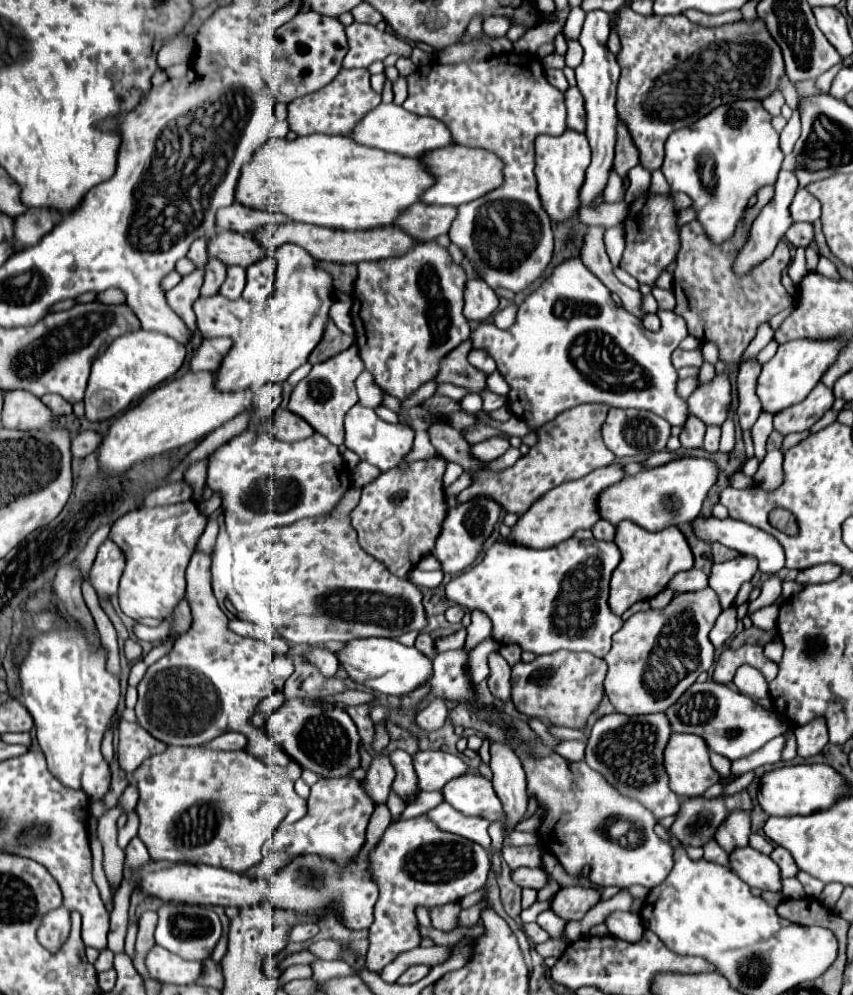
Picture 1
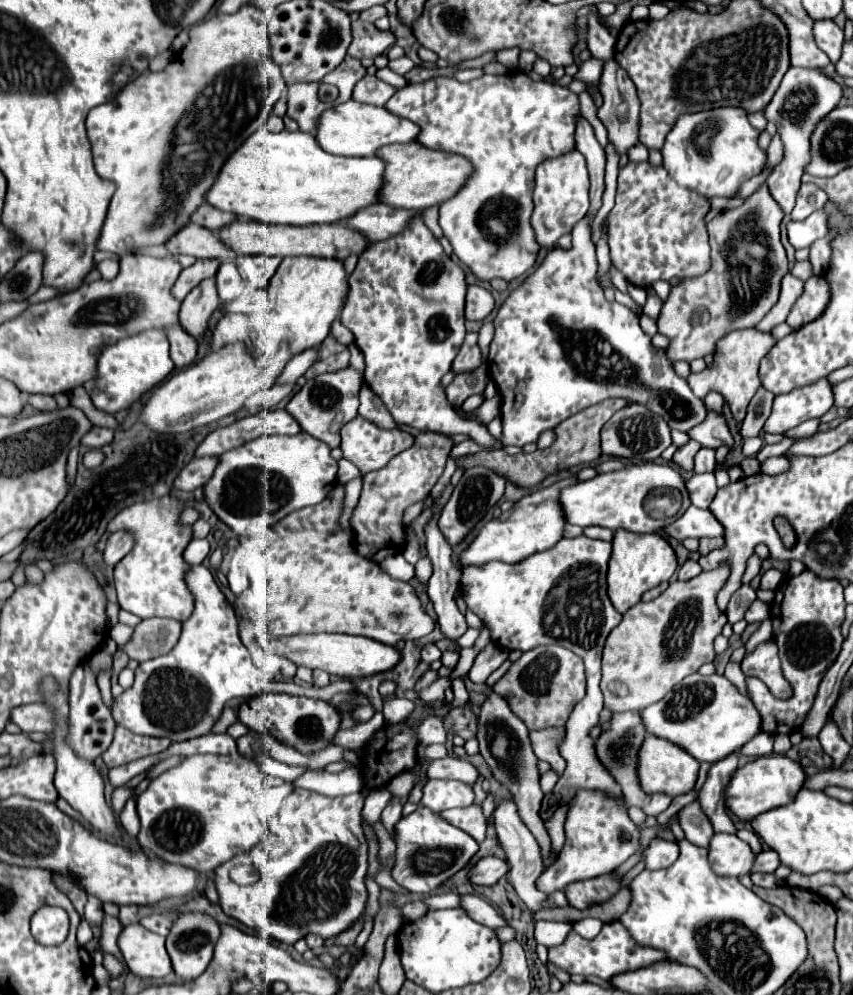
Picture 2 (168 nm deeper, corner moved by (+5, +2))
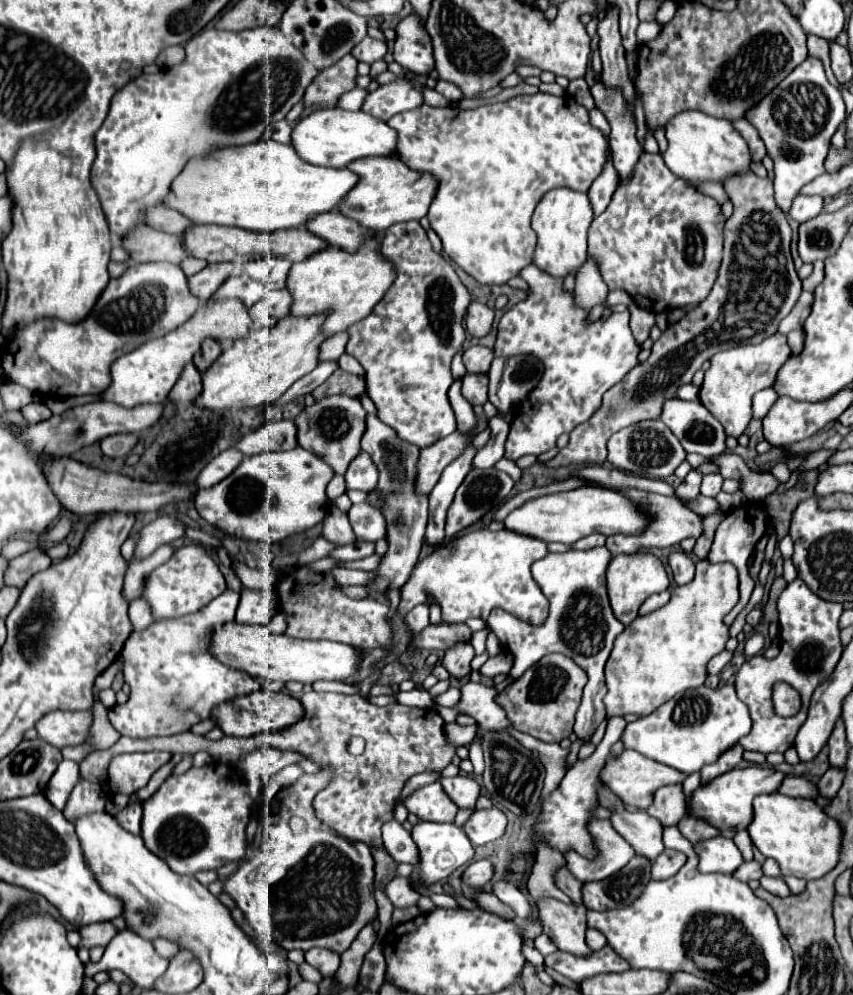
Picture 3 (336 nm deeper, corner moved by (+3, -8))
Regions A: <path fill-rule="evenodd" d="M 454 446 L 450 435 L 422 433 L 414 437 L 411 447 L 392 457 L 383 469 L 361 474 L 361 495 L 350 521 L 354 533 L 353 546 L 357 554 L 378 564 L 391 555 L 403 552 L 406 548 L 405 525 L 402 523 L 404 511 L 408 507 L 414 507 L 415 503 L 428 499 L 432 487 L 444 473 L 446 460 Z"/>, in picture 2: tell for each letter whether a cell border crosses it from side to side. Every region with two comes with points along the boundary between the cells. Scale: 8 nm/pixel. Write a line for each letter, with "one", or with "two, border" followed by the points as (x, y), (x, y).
A: one

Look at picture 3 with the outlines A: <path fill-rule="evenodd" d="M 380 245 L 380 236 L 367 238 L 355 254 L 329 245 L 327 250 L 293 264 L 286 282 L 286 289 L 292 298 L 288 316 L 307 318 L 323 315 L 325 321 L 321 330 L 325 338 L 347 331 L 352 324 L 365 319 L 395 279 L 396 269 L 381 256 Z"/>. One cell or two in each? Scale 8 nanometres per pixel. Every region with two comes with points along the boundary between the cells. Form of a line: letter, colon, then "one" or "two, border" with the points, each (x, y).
A: one

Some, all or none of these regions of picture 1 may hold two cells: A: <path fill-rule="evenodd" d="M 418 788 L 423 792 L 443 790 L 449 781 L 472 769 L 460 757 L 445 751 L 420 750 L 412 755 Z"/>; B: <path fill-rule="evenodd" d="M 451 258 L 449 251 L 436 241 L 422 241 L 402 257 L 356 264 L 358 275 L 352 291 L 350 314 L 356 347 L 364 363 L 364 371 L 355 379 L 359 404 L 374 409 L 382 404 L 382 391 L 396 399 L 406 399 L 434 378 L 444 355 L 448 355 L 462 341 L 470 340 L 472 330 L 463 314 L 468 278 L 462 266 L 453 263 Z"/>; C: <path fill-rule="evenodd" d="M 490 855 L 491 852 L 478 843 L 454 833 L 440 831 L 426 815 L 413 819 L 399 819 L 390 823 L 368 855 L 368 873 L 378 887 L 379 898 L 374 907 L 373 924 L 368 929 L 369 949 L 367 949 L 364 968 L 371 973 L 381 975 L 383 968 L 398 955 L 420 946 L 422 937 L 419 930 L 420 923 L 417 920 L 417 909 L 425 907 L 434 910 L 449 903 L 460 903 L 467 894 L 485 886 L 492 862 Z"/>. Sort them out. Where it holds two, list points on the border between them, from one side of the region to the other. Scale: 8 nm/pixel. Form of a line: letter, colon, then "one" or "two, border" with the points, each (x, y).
A: one
B: two, border (364, 369), (366, 368), (370, 372), (374, 382), (382, 390)
C: one

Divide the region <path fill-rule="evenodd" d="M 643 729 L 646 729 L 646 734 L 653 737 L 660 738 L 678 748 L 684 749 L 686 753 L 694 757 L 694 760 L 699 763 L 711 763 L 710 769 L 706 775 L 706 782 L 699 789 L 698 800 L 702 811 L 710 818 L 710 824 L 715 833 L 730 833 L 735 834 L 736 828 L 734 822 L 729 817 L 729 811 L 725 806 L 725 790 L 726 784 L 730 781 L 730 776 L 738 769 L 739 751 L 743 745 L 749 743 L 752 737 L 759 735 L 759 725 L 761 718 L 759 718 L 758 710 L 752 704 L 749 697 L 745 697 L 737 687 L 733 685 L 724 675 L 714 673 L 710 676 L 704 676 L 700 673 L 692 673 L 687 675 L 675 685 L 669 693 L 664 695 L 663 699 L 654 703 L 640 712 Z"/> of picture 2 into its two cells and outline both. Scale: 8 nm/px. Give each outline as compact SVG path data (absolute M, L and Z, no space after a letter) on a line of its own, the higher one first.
M687 675L663 699L640 712L646 734L660 738L694 757L699 763L715 763L739 752L752 737L759 735L758 710L724 675Z
M739 752L723 757L721 761L711 763L706 775L706 782L699 789L698 800L702 811L710 818L715 833L735 834L734 822L729 817L725 806L726 784L730 776L738 769Z

